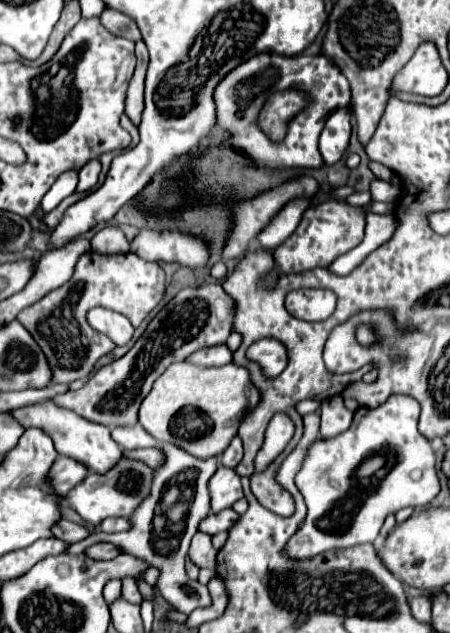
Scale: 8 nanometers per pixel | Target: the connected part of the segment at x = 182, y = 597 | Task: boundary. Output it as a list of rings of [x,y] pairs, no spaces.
[[[170,445],[170,473],[172,475],[156,475],[156,485],[152,485],[150,495],[134,513],[130,515],[130,531],[106,535],[96,533],[90,535],[88,541],[110,541],[118,545],[124,553],[134,555],[148,565],[160,571],[156,589],[158,593],[180,613],[192,613],[196,607],[208,607],[212,603],[208,587],[200,585],[198,581],[190,581],[184,569],[184,559],[190,547],[192,535],[198,531],[198,523],[210,513],[210,495],[208,495],[208,481],[218,469],[218,457],[198,459],[176,445]]]

